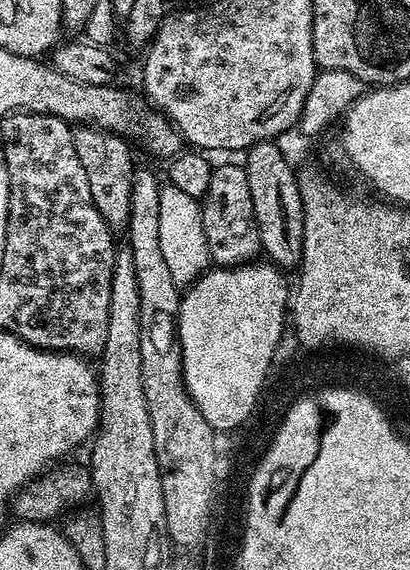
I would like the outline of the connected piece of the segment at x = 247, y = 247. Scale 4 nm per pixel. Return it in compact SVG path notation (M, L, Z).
M218 165L211 171L209 191L201 198L205 239L211 261L219 267L245 265L260 256L263 244L253 215L253 195L249 195L246 168L239 165Z

